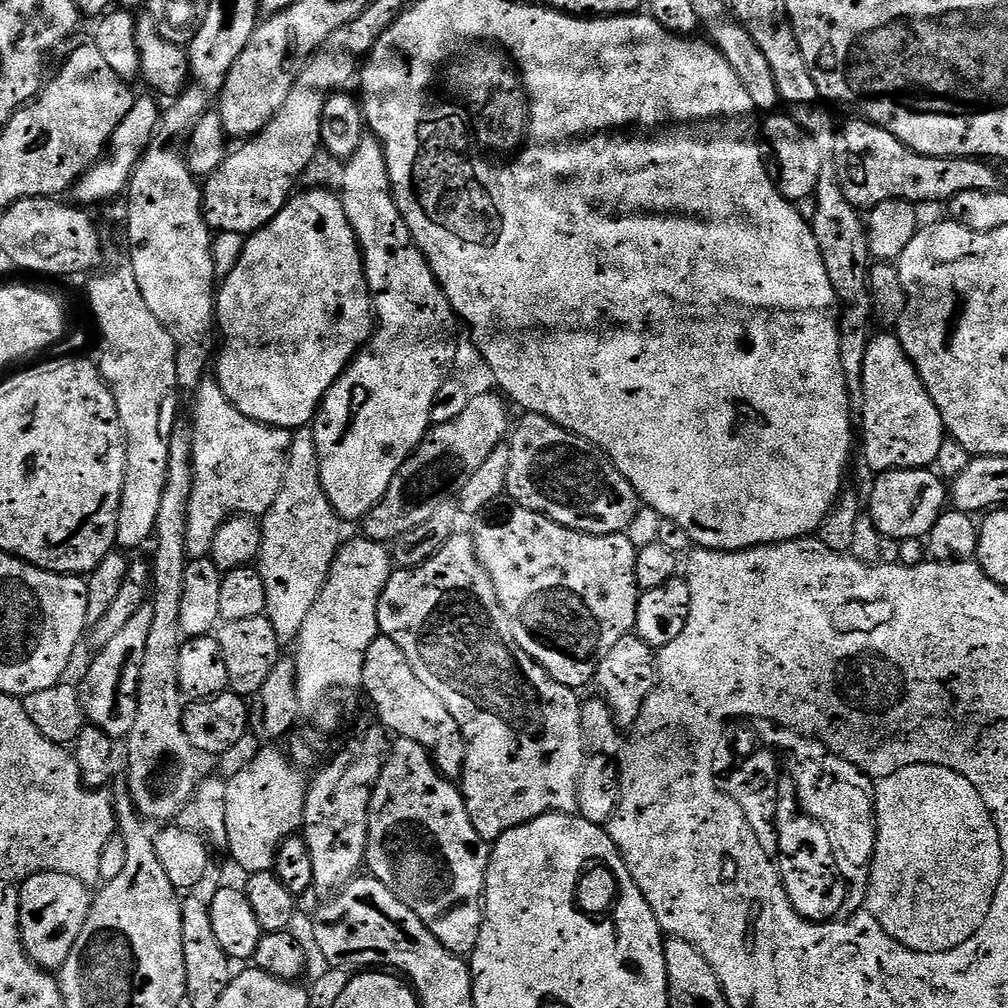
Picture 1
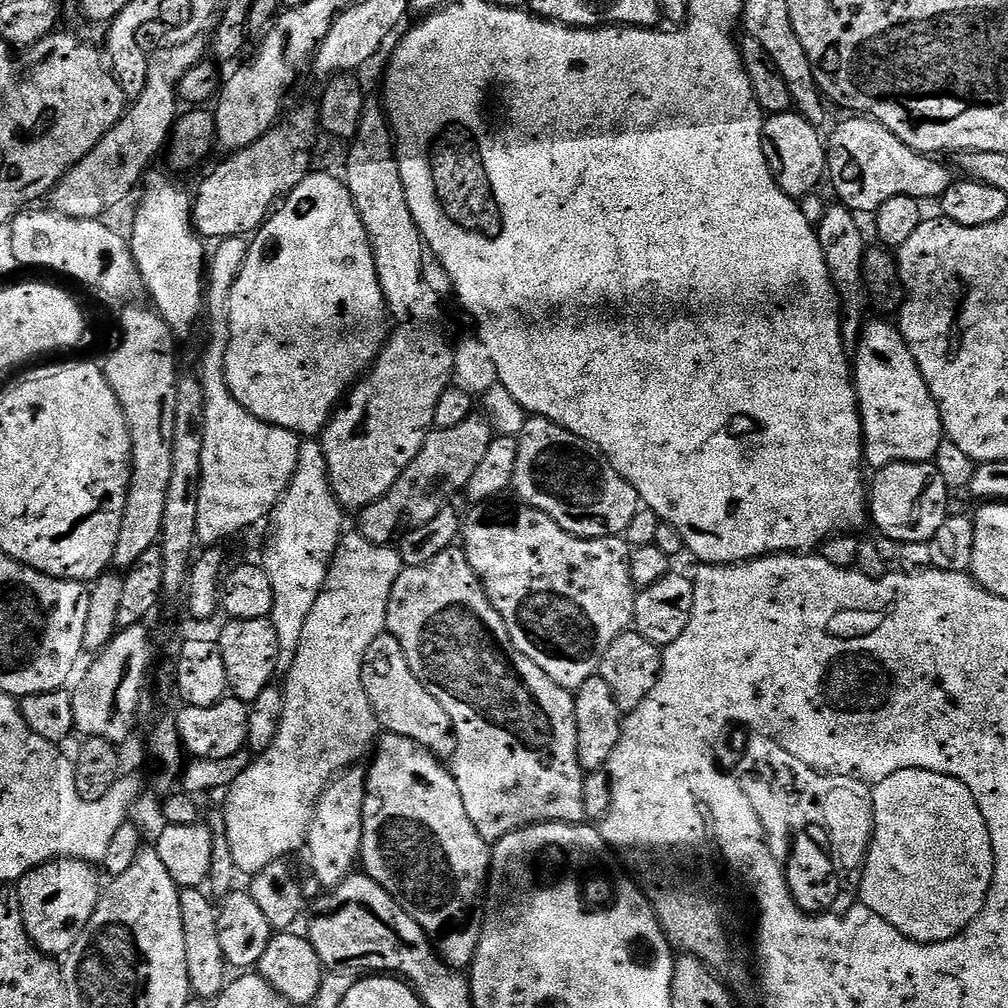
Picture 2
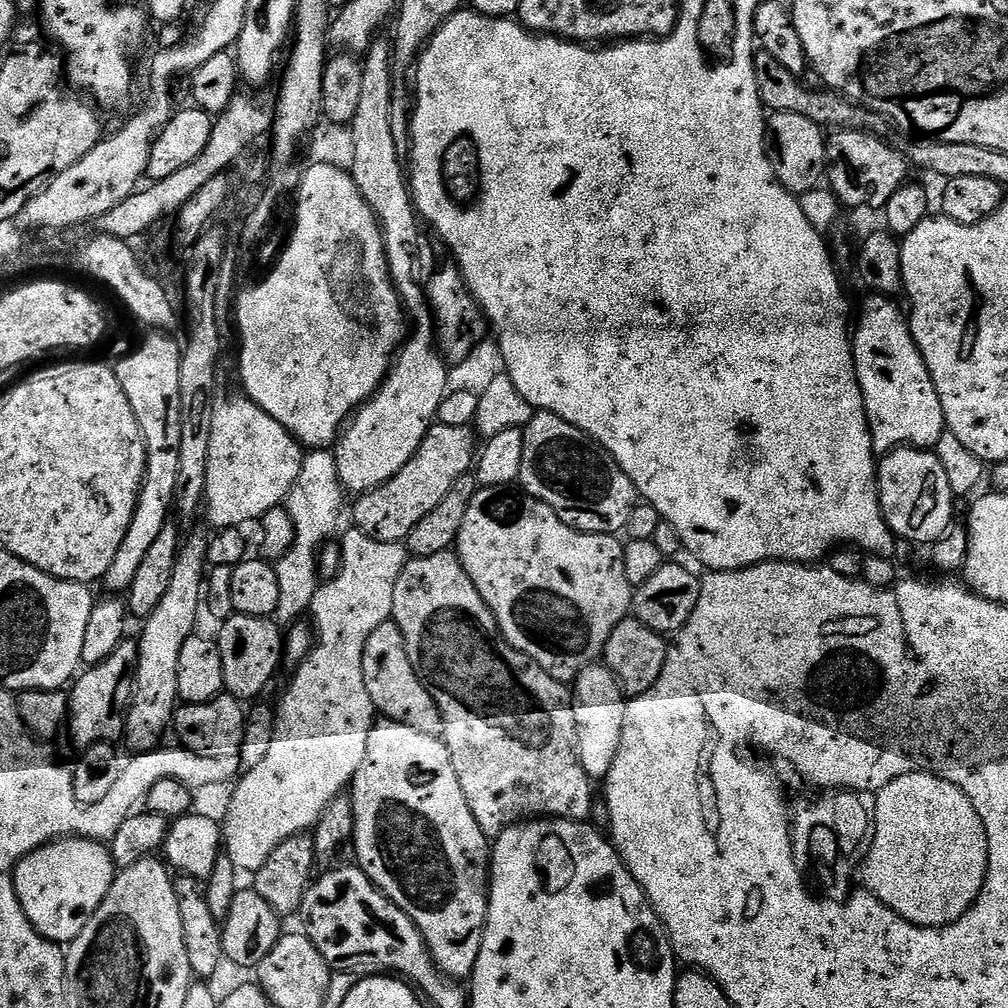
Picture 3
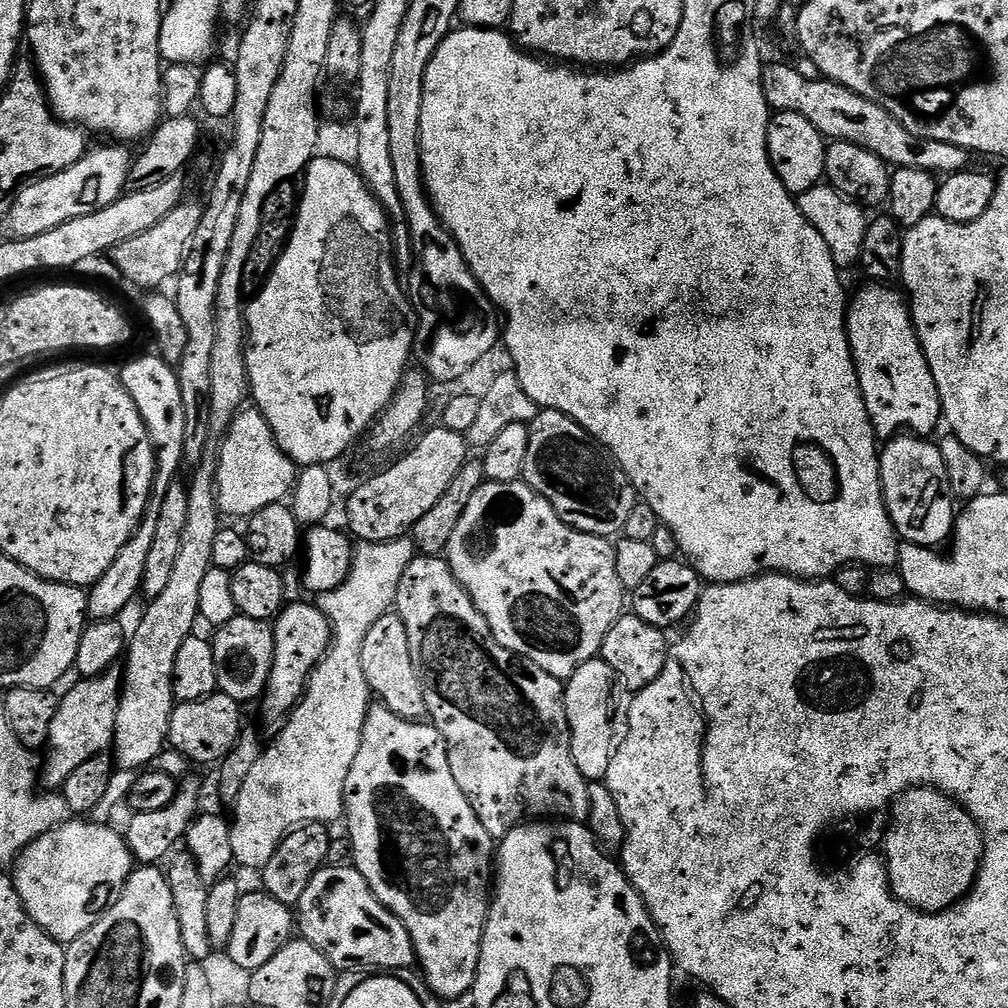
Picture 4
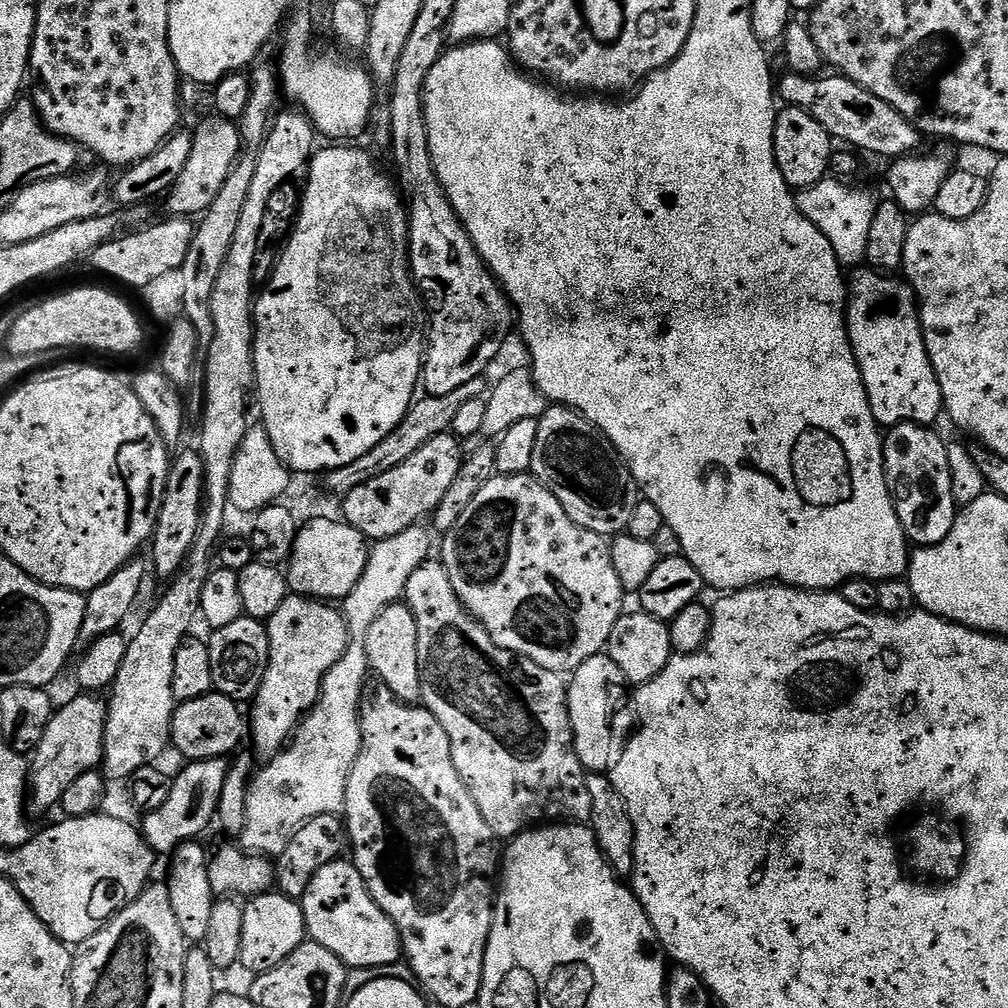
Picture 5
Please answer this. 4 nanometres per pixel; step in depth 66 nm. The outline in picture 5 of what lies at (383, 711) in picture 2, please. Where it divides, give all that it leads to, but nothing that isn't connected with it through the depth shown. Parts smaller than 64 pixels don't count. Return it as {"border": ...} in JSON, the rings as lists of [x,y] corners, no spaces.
{"border":[[[397,602],[386,606],[370,634],[364,639],[369,669],[377,676],[379,683],[388,687],[404,704],[415,705],[420,700],[420,671],[418,670],[418,624],[407,603]]]}

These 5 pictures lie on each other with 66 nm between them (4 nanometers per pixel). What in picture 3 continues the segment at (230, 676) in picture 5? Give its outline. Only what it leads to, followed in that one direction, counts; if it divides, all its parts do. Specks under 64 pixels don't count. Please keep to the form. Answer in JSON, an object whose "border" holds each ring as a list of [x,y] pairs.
{"border":[[[234,614],[229,620],[223,621],[219,628],[218,643],[222,654],[224,692],[241,702],[252,702],[263,697],[260,695],[267,690],[276,671],[282,668],[286,636],[281,625],[267,616],[254,618]]]}

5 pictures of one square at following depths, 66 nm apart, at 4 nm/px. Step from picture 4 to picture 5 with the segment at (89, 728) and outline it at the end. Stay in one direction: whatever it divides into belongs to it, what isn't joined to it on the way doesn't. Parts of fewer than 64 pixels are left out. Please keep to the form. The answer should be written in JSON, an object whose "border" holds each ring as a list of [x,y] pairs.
{"border":[[[76,694],[69,704],[64,704],[53,711],[50,722],[46,726],[46,734],[42,734],[42,742],[38,742],[35,752],[30,756],[28,782],[26,785],[26,812],[29,817],[44,816],[51,808],[59,805],[62,794],[80,777],[101,767],[104,758],[104,735],[106,734],[106,718],[108,706],[96,694]]]}

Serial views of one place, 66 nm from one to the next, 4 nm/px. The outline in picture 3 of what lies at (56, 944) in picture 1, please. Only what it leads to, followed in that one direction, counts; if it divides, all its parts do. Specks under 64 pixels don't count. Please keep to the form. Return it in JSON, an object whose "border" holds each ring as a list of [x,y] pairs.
{"border":[[[83,838],[53,840],[16,864],[18,902],[22,902],[22,910],[38,934],[64,946],[76,940],[90,918],[94,918],[116,880],[117,871],[116,861],[103,843]]]}

